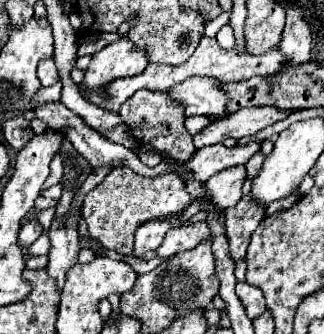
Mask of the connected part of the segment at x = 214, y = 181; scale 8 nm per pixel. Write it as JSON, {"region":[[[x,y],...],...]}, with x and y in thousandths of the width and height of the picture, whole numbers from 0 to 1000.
{"region":[[[719,497],[701,503],[633,545],[633,563],[657,599],[657,611],[682,629],[725,617],[744,599],[744,557],[756,545],[762,509],[756,497]]]}

